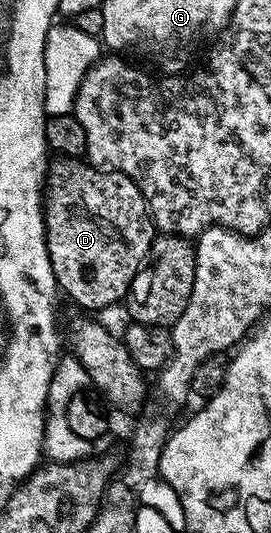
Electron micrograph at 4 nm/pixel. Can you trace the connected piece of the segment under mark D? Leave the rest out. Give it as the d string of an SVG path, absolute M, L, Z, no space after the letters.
M54 158L47 167L47 182L61 191L69 193L43 193L45 208L45 240L47 253L51 257L51 269L57 278L58 288L73 303L86 307L86 312L97 313L112 303L126 298L129 286L140 267L149 257L149 246L155 238L155 224L149 213L143 193L131 177L120 171L94 167L80 158Z

